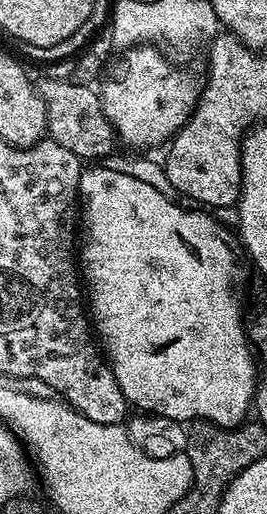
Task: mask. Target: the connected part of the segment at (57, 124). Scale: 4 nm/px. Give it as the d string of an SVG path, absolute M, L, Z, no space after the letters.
M54 77L48 78L43 85L39 84L37 91L46 104L46 132L49 140L60 143L62 150L75 158L96 156L98 145L105 143L108 134L108 122L102 111L99 94L91 86L77 85L69 79L57 81Z

